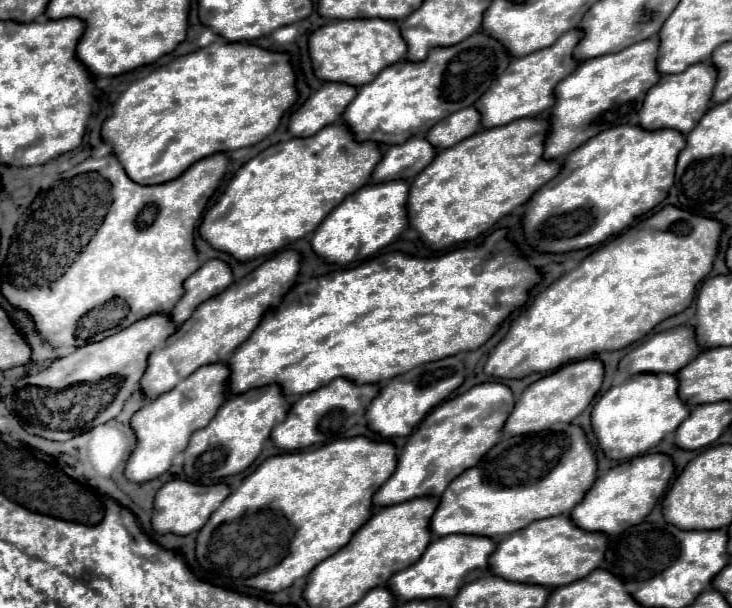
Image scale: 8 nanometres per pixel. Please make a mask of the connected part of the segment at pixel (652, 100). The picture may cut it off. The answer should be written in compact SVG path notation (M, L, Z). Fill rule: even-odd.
M708 62L694 64L680 74L660 76L658 84L650 88L650 92L646 92L642 112L638 112L638 126L648 132L672 128L686 136L686 132L690 132L690 128L694 128L694 124L698 124L698 120L708 110L712 88L714 88L714 68L710 68Z

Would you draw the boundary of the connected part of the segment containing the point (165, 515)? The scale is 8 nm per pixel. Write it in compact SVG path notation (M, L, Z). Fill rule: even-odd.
M170 480L166 482L156 498L154 498L154 516L152 516L152 530L158 534L176 534L176 536L188 536L194 534L206 524L210 514L222 504L222 500L230 494L230 488L226 484L212 484L212 486L198 486L184 480Z

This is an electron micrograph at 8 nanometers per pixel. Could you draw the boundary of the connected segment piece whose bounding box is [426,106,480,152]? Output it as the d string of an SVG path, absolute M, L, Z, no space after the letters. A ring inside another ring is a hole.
M464 108L462 112L454 112L454 116L446 116L446 120L440 120L434 124L434 128L428 130L426 140L434 146L434 150L450 148L458 144L458 140L464 140L466 136L472 136L480 130L480 114L476 108Z

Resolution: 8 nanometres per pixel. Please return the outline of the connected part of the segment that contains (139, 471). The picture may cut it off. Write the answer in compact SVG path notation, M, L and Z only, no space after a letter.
M226 364L202 366L194 374L190 374L186 380L182 380L174 390L148 402L142 410L138 410L132 416L130 426L134 428L134 434L136 434L136 448L130 454L124 468L124 476L130 482L136 482L136 484L150 482L162 476L170 468L172 458L186 448L190 436L196 430L204 428L216 416L220 404L226 400L224 390L226 390L228 376L230 376L230 370Z

